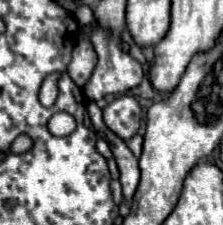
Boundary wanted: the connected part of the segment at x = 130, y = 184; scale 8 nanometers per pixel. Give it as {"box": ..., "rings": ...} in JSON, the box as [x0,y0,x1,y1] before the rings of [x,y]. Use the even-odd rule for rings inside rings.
{"box":[87,101,139,201],"rings":[[[91,101],[87,105],[87,113],[91,117],[91,123],[97,131],[97,135],[101,139],[105,139],[113,151],[113,157],[117,161],[117,167],[121,171],[121,185],[123,185],[123,195],[127,201],[133,199],[133,193],[139,185],[139,165],[137,165],[137,159],[135,155],[129,151],[129,147],[125,145],[125,141],[121,137],[117,137],[105,123],[103,123],[103,117],[101,117],[101,109]]]}

